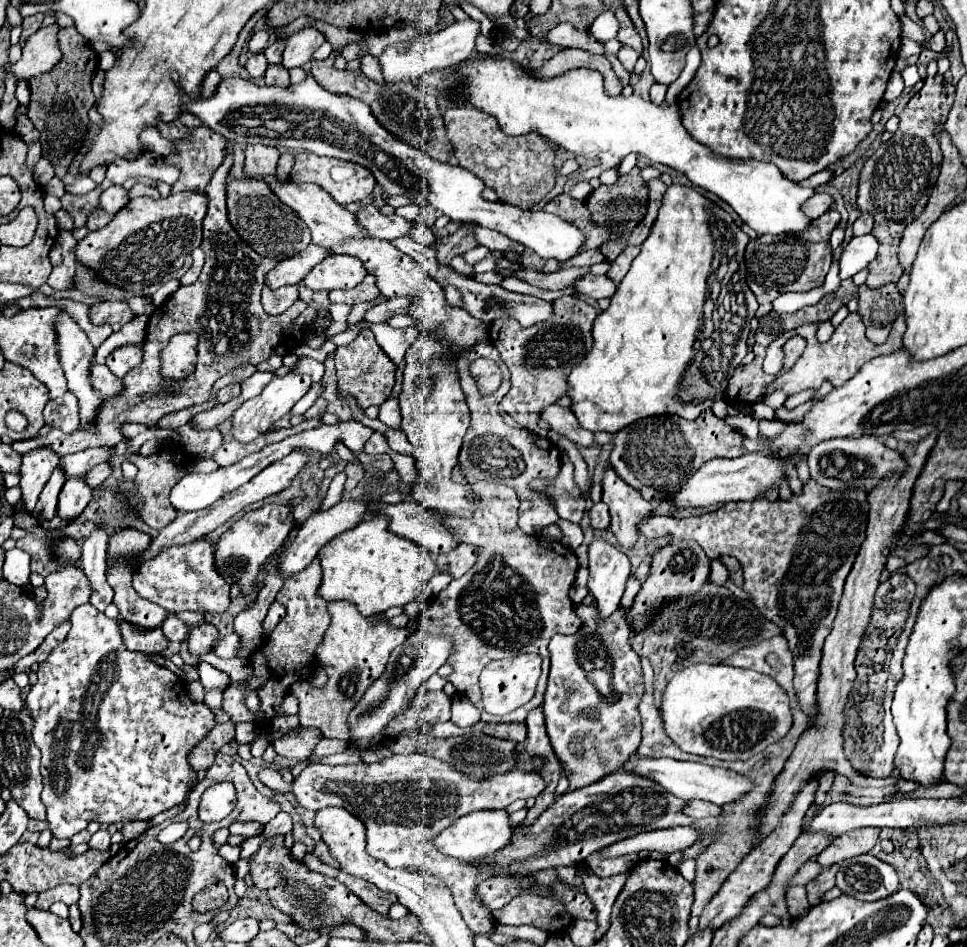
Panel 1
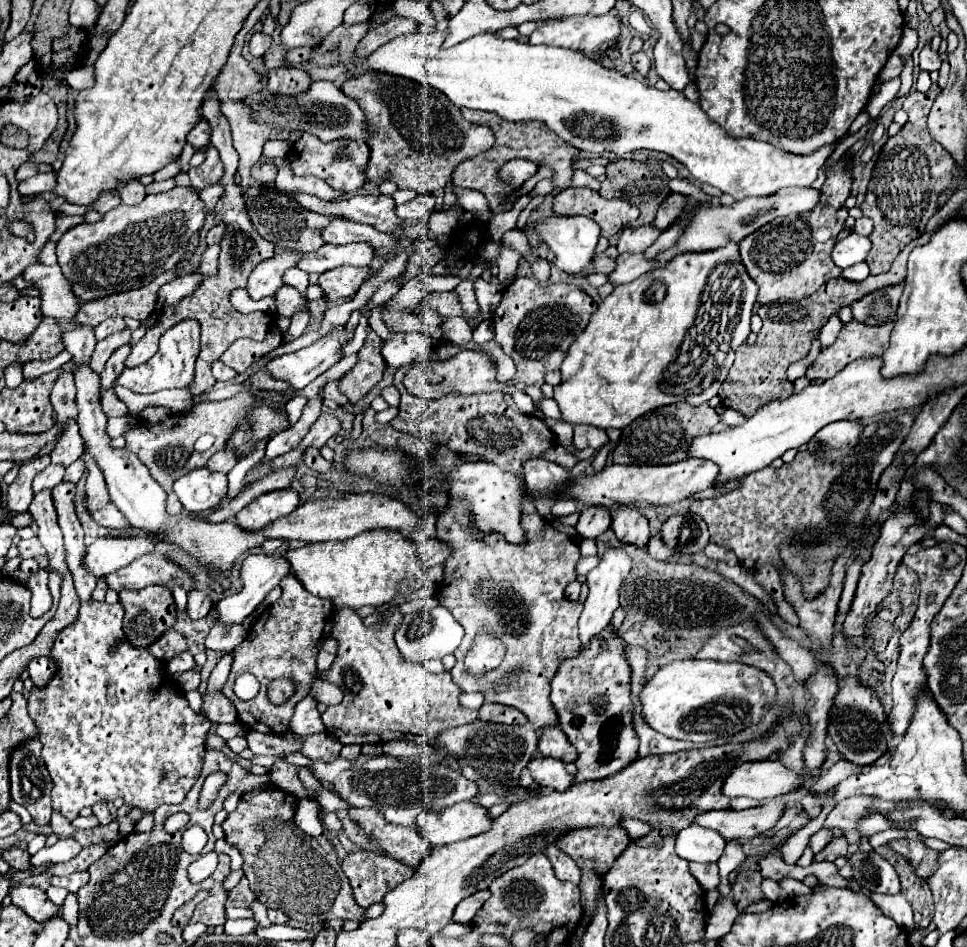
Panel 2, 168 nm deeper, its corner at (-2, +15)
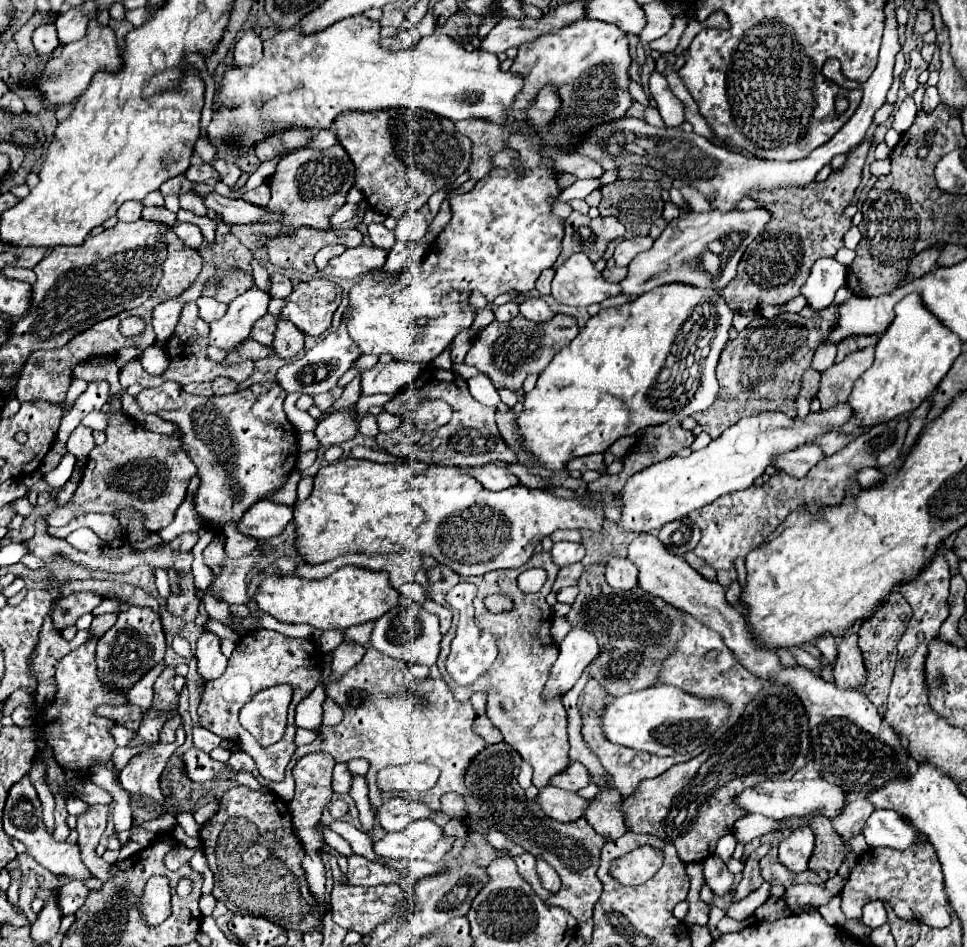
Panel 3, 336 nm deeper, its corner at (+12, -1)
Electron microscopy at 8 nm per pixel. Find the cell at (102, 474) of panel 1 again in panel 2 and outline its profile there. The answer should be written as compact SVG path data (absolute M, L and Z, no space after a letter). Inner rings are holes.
M77 460L77 462L73 462L67 470L65 470L65 476L63 476L63 482L77 482L81 476L83 476L83 472L85 472L85 466L83 466L83 462L81 460Z

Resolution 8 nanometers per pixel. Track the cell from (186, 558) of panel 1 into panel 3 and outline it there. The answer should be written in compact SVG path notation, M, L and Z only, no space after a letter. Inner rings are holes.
M97 592L69 594L57 606L57 612L53 614L53 624L57 624L57 628L63 630L63 628L75 624L77 618L81 618L83 614L93 612L101 602L103 602L103 596Z

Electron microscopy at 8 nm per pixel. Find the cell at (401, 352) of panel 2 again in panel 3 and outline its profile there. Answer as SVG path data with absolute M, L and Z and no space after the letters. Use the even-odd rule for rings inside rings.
M389 362L389 364L375 364L361 374L361 392L363 396L369 394L395 394L401 388L413 384L421 375L425 365L412 362Z

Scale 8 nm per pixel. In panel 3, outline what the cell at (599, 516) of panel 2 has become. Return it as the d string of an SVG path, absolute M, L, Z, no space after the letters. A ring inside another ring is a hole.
M557 542L551 550L553 562L563 568L573 562L581 562L585 556L585 546L581 542Z

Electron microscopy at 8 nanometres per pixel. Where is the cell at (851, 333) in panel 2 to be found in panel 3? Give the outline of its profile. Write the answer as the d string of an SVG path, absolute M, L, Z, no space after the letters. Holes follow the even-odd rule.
M873 348L857 350L849 354L843 362L833 364L825 372L821 372L817 398L821 400L823 408L829 408L829 404L847 400L855 380L873 364L873 354L875 354Z

